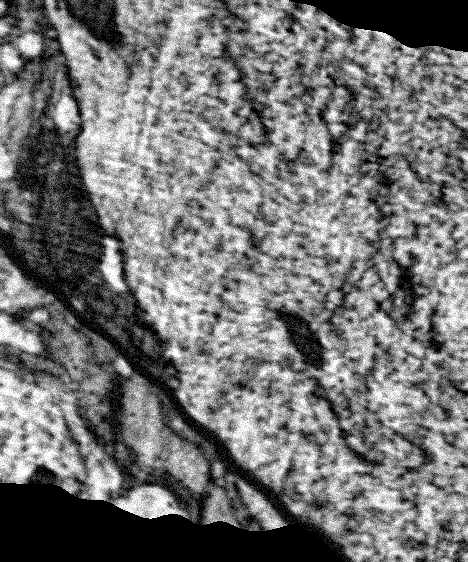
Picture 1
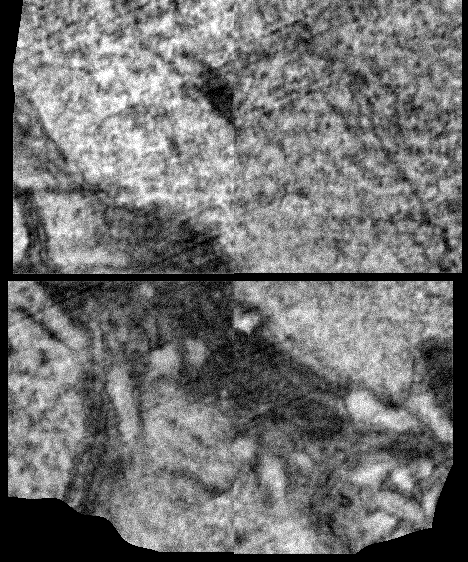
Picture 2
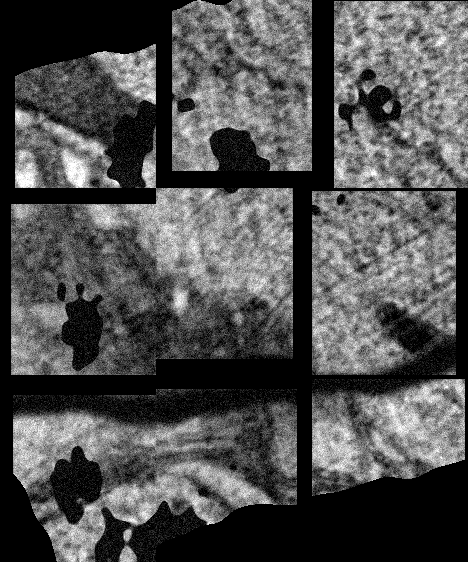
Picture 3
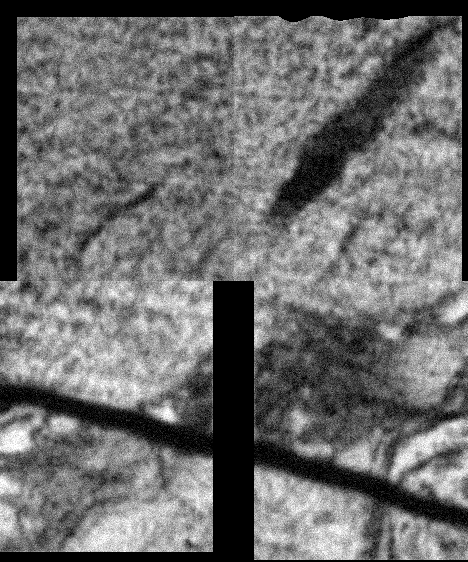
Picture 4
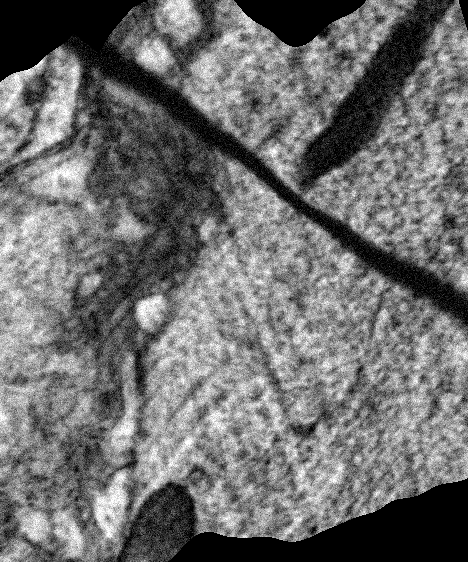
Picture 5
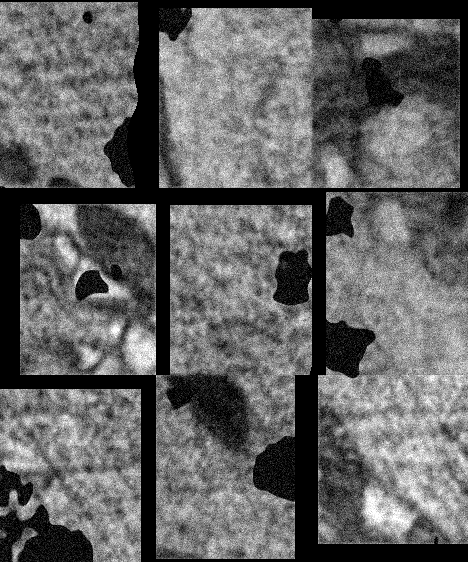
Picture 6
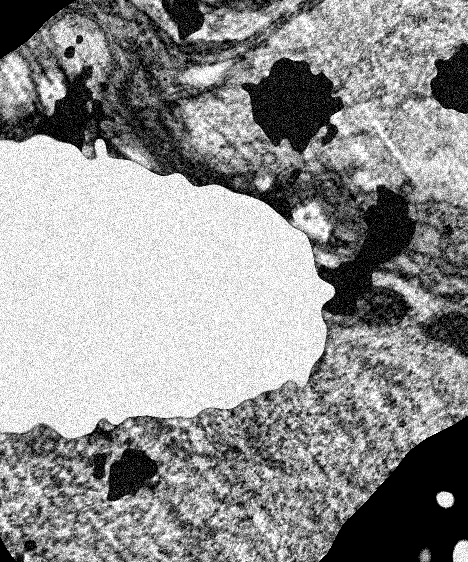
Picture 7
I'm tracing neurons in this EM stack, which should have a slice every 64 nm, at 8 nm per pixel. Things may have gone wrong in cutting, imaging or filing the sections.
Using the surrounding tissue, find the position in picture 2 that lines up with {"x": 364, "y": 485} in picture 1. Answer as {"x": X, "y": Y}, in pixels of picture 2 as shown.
{"x": 111, "y": 28}

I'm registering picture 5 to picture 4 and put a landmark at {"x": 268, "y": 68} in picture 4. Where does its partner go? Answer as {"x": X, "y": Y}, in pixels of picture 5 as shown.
{"x": 430, "y": 176}

